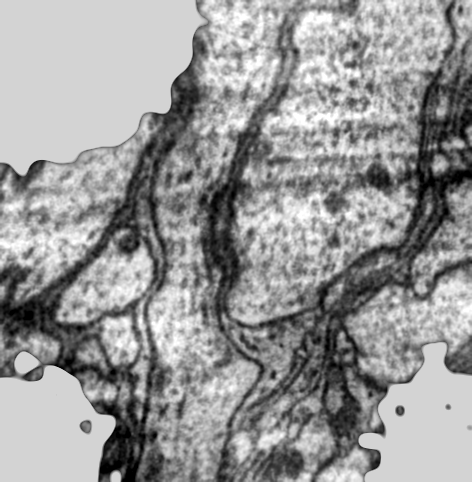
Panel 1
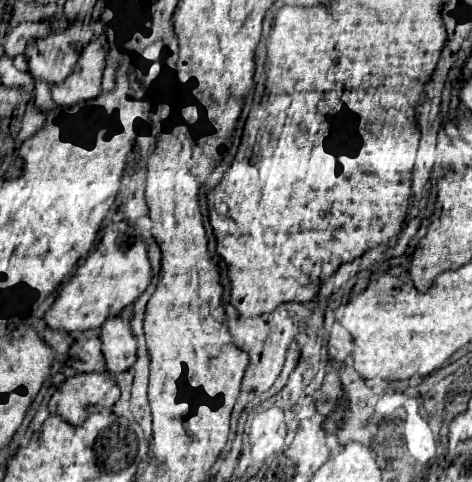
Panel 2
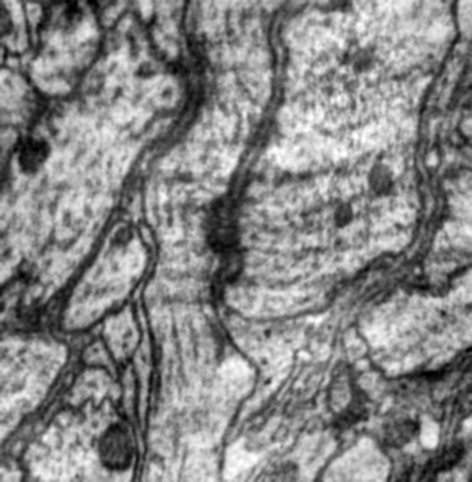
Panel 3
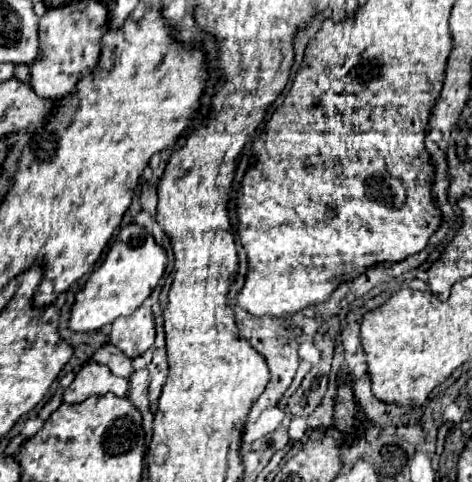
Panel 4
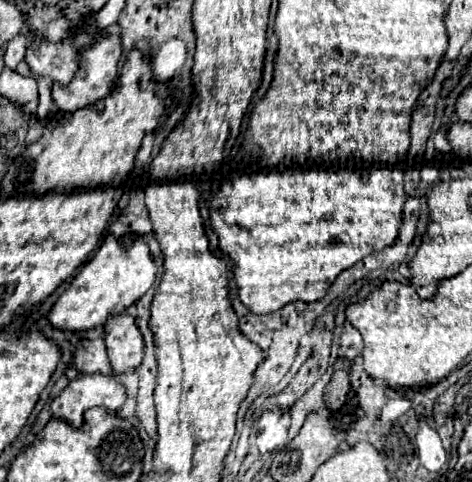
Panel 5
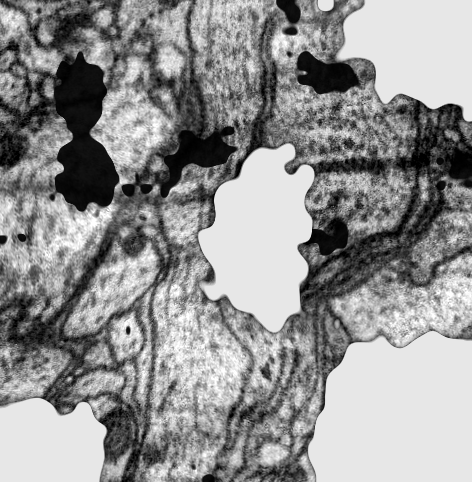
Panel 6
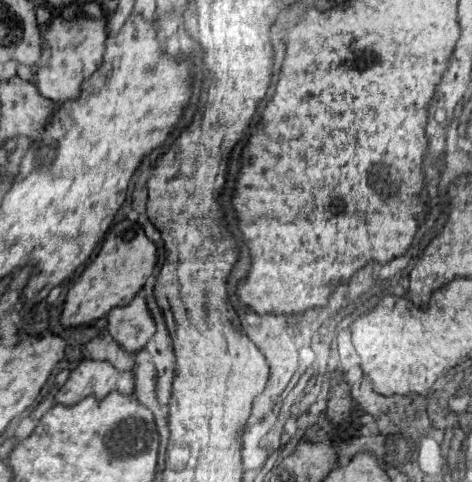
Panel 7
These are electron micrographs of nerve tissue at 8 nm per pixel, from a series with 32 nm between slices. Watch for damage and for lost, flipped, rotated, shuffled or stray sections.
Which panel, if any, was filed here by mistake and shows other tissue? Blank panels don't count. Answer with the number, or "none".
none

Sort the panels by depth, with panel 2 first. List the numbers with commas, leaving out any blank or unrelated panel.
2, 5, 6, 1, 3, 7, 4

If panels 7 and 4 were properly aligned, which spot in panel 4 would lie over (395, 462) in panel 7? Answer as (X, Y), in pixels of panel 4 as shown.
(389, 471)

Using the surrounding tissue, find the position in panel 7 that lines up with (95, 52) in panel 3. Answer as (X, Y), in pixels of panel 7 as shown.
(103, 57)

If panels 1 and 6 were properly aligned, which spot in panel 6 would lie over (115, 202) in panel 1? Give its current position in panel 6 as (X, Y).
(118, 199)

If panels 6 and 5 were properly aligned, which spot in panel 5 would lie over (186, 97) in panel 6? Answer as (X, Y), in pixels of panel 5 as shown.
(185, 85)

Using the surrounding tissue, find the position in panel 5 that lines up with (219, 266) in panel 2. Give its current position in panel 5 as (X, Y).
(222, 266)

